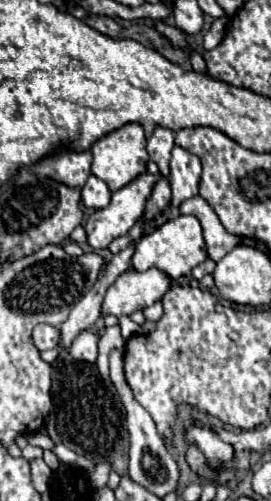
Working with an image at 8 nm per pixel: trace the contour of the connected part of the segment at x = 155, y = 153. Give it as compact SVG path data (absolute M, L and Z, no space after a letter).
M157 127L155 133L153 133L153 137L147 141L147 153L149 153L149 159L157 163L159 173L163 177L169 175L171 149L173 149L173 131Z

